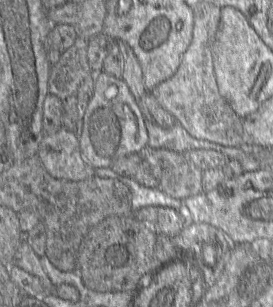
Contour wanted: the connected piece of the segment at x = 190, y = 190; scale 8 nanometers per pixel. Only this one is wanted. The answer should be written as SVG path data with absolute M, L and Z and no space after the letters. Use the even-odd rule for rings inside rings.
M190 162L165 167L158 188L172 198L184 200L202 192L202 173Z

